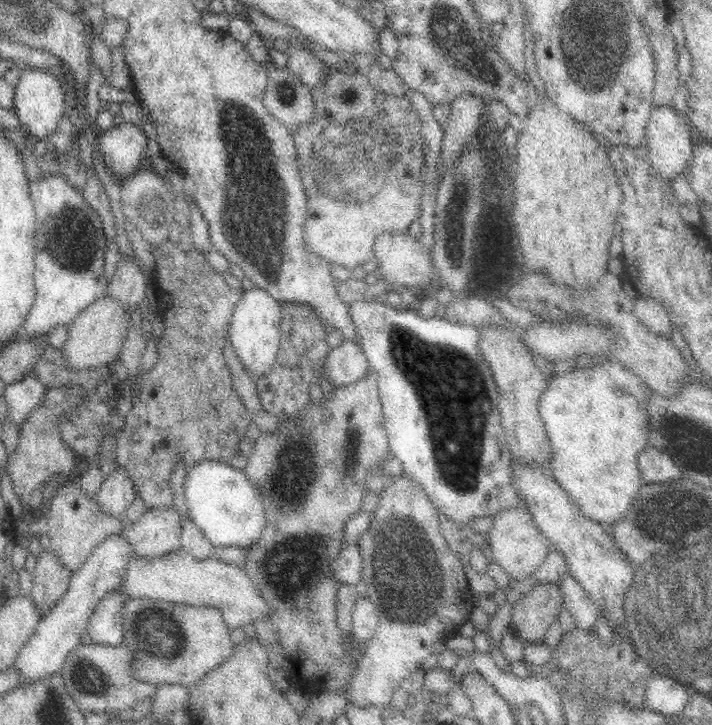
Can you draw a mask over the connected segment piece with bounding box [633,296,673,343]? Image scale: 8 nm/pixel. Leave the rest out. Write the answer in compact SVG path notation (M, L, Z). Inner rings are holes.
M638 297L634 300L633 314L648 329L650 334L660 336L664 341L673 343L673 322L668 318L666 310L650 298Z

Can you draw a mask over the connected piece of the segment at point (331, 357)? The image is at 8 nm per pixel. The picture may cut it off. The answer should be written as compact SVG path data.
M343 342L330 349L322 360L320 376L337 389L360 380L369 367L363 349L350 342Z

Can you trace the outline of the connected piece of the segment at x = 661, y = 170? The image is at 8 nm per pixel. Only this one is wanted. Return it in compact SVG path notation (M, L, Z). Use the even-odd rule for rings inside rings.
M671 105L653 106L651 108L642 145L649 152L652 168L658 178L670 182L676 175L686 172L694 147L688 127L687 119L684 118L684 111L678 111Z

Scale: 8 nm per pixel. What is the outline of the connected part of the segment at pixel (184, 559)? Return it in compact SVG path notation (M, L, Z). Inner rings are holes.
M181 546L172 552L153 557L132 553L125 571L122 582L110 590L113 594L120 594L121 600L160 599L175 605L217 608L233 632L237 632L243 624L265 617L267 613L267 604L260 598L255 585L244 575L243 569L216 558L214 554L198 559Z

